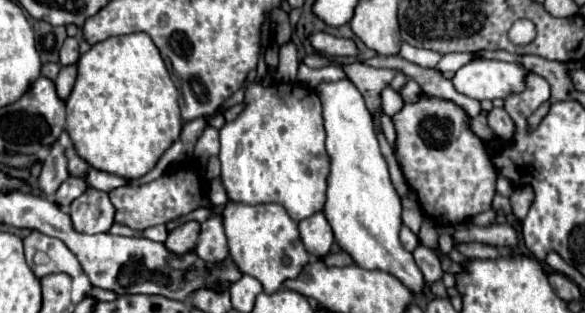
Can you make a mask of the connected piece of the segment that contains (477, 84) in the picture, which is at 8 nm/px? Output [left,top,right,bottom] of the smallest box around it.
[454,59,526,99]

